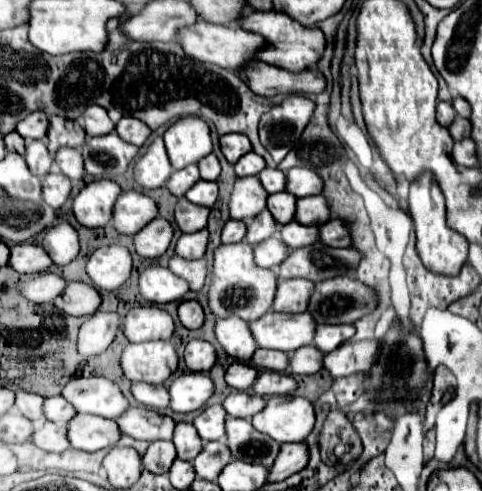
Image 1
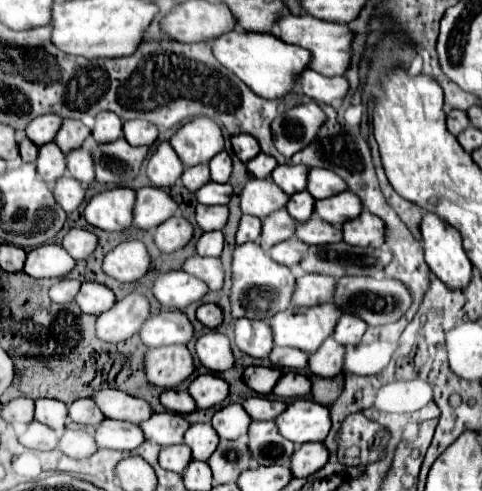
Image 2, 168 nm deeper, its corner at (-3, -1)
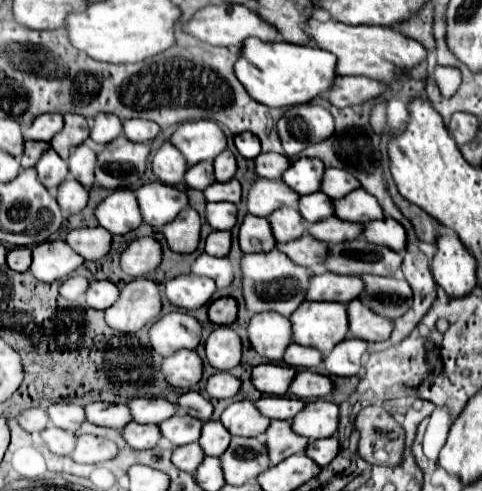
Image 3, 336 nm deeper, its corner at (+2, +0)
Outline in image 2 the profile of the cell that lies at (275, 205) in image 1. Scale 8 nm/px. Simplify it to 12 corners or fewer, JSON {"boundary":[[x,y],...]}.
{"boundary":[[307,190],[291,196],[287,210],[305,222],[315,212],[315,198]]}

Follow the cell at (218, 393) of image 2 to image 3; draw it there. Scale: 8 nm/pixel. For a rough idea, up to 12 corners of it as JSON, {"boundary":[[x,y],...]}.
{"boundary":[[228,371],[214,373],[204,385],[210,399],[234,397],[240,381]]}

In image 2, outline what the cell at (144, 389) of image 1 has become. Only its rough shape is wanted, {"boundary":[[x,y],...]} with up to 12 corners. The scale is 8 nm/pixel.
{"boundary":[[167,390],[161,404],[167,410],[189,414],[197,404],[187,390]]}

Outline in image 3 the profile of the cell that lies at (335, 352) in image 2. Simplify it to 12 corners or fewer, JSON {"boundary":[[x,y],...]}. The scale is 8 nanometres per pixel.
{"boundary":[[344,339],[322,355],[322,369],[334,377],[360,371],[368,343]]}

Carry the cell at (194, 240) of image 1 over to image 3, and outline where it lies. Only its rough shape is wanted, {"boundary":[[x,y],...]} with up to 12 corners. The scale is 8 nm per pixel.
{"boundary":[[210,231],[204,251],[228,255],[230,231]]}

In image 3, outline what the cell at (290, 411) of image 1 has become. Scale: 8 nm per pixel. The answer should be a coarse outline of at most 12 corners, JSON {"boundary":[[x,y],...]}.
{"boundary":[[310,401],[292,417],[292,431],[308,439],[336,433],[338,407]]}

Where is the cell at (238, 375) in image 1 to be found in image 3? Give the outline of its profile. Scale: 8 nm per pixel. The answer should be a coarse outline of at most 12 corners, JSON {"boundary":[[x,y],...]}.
{"boundary":[[266,363],[252,369],[260,393],[284,395],[294,367]]}

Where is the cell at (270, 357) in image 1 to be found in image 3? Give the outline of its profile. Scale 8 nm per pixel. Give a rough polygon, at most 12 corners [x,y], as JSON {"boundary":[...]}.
{"boundary":[[290,343],[282,361],[296,369],[322,363],[320,351]]}

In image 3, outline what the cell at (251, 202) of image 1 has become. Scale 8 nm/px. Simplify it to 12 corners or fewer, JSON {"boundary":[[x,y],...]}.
{"boundary":[[256,179],[248,213],[268,217],[278,207],[296,207],[298,195],[284,181]]}

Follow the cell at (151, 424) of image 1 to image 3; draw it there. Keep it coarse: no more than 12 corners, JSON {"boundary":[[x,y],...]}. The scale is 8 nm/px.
{"boundary":[[176,413],[160,427],[174,447],[198,441],[202,421]]}

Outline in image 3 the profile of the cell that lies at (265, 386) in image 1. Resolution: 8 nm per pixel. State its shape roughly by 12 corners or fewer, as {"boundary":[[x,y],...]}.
{"boundary":[[298,369],[288,393],[312,401],[332,391],[326,375]]}

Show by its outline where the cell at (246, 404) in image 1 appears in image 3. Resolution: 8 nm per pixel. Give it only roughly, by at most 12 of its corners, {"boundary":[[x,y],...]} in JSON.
{"boundary":[[262,397],[268,419],[292,419],[306,403],[296,397]]}

